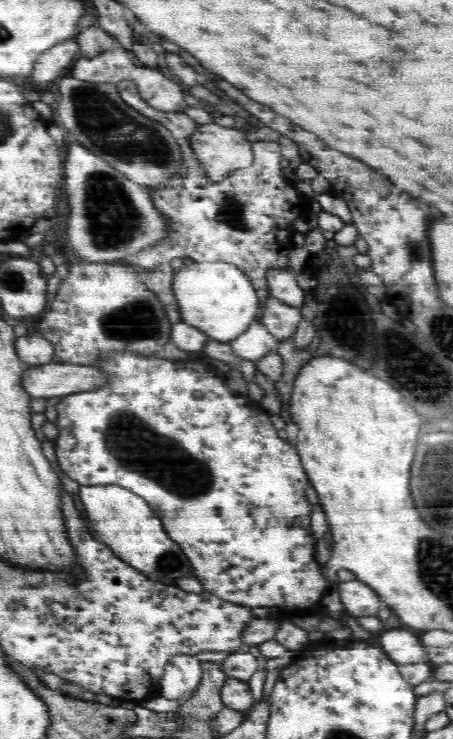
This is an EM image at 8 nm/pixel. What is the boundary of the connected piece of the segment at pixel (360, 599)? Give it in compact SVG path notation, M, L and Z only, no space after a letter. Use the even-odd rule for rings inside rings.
M358 579L339 582L339 598L342 600L346 614L357 618L377 616L382 608L382 599L366 583Z

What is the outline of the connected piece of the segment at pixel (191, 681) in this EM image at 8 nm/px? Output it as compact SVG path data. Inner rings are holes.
M175 654L168 659L162 677L162 690L168 700L188 700L201 681L201 662L194 655Z

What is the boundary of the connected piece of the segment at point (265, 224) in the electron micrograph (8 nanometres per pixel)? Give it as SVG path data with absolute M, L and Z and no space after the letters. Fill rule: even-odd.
M123 80L115 84L118 87L118 92L121 98L138 110L143 116L162 124L172 136L176 137L176 143L180 147L182 153L182 170L168 180L168 184L158 190L152 190L154 196L154 206L158 206L158 210L162 210L162 214L166 214L166 218L170 218L170 226L174 226L174 242L166 241L166 246L146 246L146 254L138 254L138 258L126 258L124 264L136 265L140 269L153 269L154 266L168 265L175 258L183 259L190 258L196 263L212 263L223 261L236 265L238 268L245 271L246 276L254 283L254 288L257 290L259 309L255 320L261 322L262 313L264 312L265 302L271 296L268 273L272 270L289 270L288 253L293 247L291 236L294 230L294 222L298 218L309 218L316 215L310 210L311 199L298 193L292 182L292 177L289 172L284 170L280 165L282 162L282 154L280 153L280 145L277 142L253 142L253 162L250 166L243 169L227 172L220 182L214 182L202 169L200 161L196 159L188 136L198 128L192 118L188 117L183 112L162 112L156 108L151 108L148 103L138 93L136 83Z

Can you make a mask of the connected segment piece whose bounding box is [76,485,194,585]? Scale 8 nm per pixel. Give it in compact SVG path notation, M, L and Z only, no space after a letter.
M90 485L80 486L80 492L76 499L84 513L84 518L89 526L92 526L91 530L96 538L109 546L111 551L127 565L133 566L142 572L154 574L158 576L158 580L162 583L170 585L174 584L177 578L194 576L188 557L184 556L184 552L182 552L182 548L177 542L168 538L162 522L158 520L158 516L154 514L154 510L148 506L148 502L144 498L137 496L130 490L124 490L122 486L118 485Z

